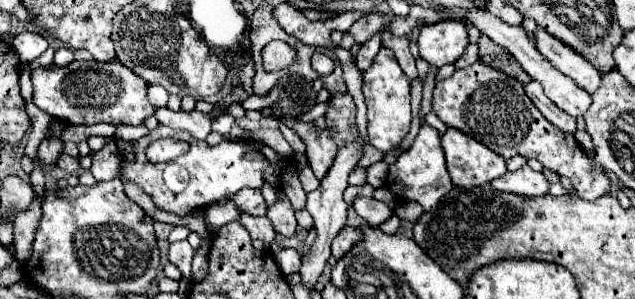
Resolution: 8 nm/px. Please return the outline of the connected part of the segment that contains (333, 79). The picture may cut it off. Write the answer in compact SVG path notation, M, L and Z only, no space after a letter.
M333 60L333 62L335 62L335 72L333 72L327 80L323 80L323 88L327 88L329 94L347 92L345 82L343 82L343 78L341 78L341 64L339 64L339 60Z

